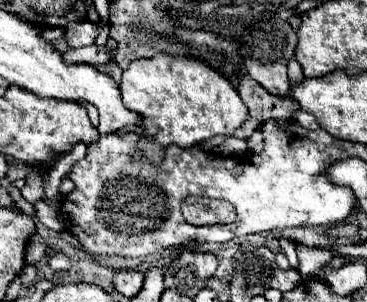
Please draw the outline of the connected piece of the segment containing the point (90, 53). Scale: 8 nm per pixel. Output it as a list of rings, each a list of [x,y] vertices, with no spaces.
[[[91,44],[85,48],[71,48],[63,54],[63,58],[71,64],[79,62],[79,64],[95,64],[95,66],[111,62],[113,56],[115,56],[115,50],[113,50],[113,54],[109,54],[105,46],[97,46],[97,44]]]

